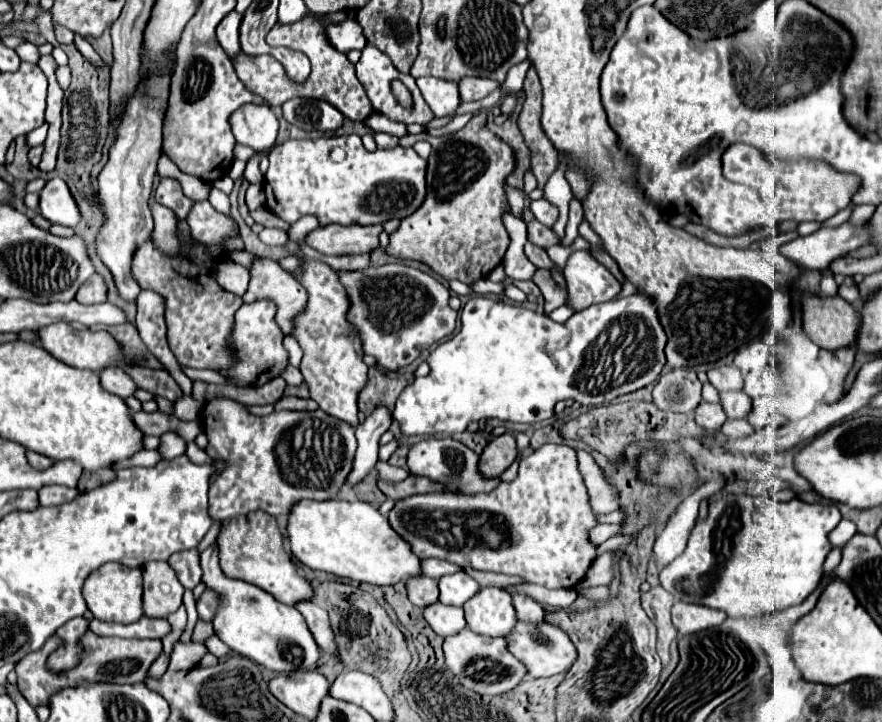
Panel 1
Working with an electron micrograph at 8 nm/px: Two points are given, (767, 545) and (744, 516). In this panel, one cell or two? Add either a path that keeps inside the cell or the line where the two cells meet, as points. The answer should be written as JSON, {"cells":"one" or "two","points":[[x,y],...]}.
{"cells":"one","points":[[756,531]]}

